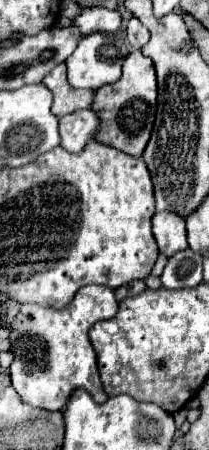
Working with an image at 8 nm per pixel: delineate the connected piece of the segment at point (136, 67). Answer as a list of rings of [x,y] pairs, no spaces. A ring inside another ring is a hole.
[[[130,52],[122,66],[122,78],[114,84],[108,84],[96,90],[92,110],[100,116],[100,122],[102,122],[100,132],[96,134],[96,140],[124,154],[140,158],[154,126],[156,98],[158,98],[158,86],[156,86],[154,62],[142,56],[140,52]]]

